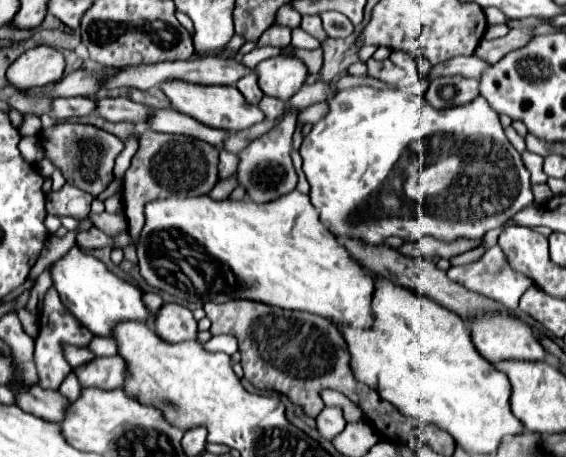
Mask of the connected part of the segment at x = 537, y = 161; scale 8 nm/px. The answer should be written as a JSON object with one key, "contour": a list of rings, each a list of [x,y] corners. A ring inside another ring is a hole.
{"contour":[[[522,152],[522,162],[526,166],[526,170],[530,172],[532,184],[542,184],[548,180],[548,176],[542,172],[542,158],[534,152]]]}

